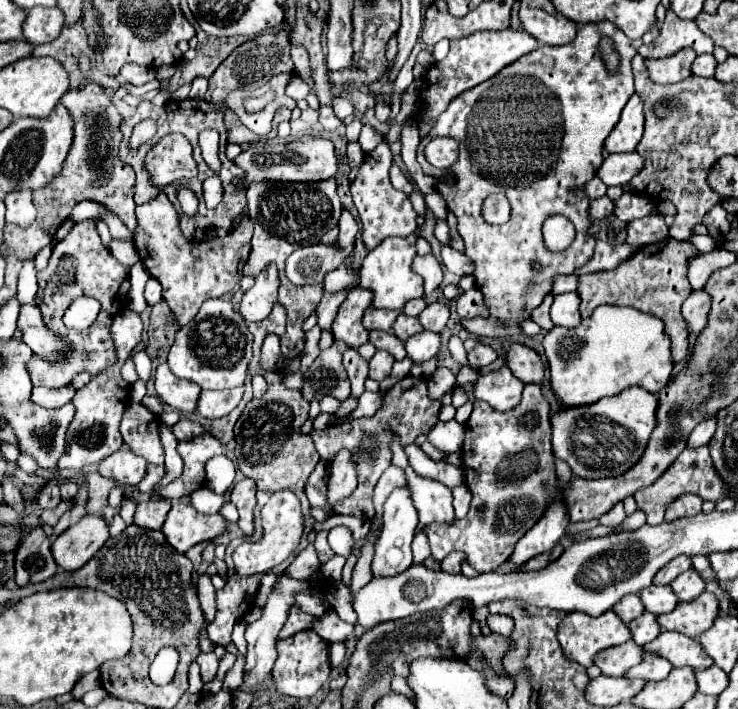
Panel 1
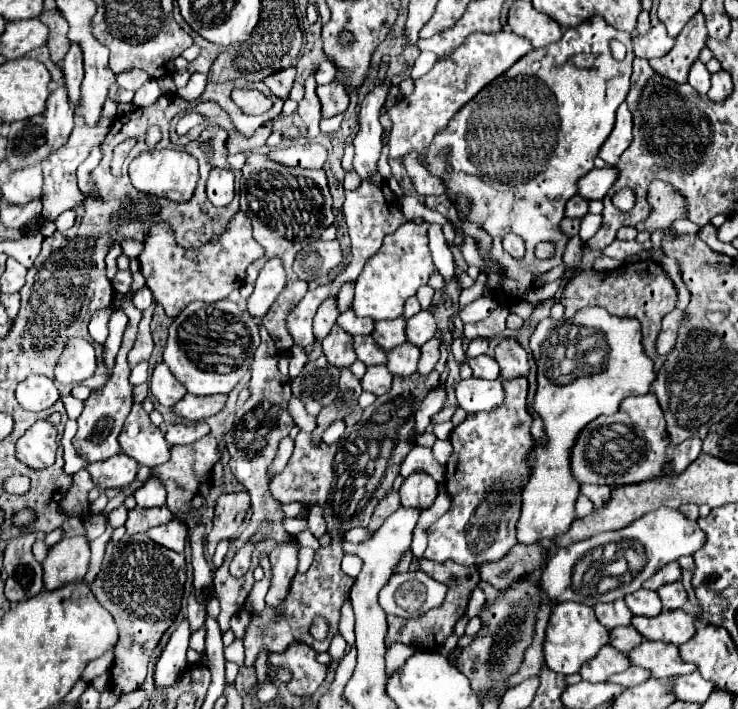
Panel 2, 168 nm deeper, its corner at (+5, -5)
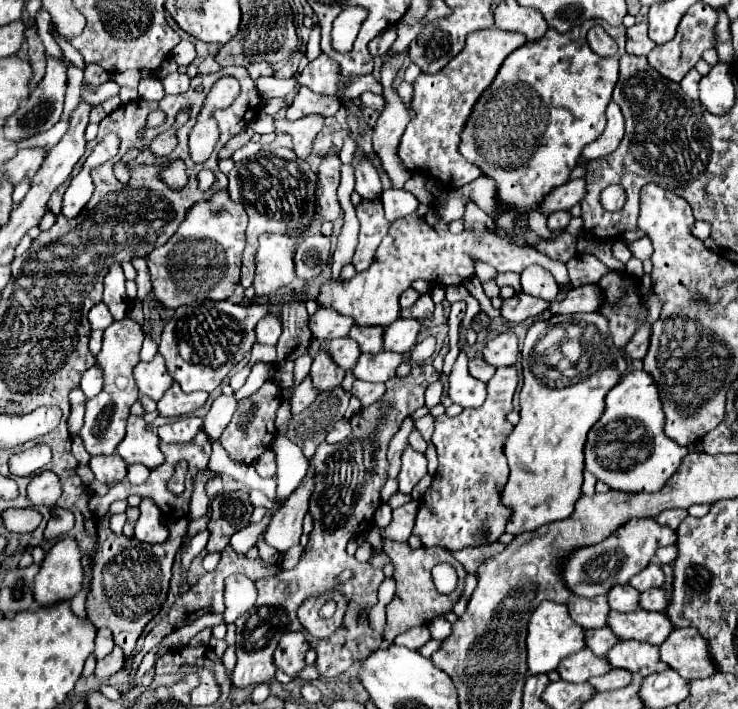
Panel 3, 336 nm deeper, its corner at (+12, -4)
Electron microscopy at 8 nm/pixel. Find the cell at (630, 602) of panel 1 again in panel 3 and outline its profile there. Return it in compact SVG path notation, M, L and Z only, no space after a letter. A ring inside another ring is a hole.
M604 595L596 597L596 599L584 599L584 597L572 597L568 601L568 611L572 615L572 619L584 627L584 629L596 629L596 627L604 627L610 607L608 607L608 599Z

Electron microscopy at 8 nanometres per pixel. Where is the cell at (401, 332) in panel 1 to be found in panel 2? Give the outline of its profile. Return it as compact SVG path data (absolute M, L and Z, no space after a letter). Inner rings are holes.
M395 318L395 320L385 320L385 322L375 322L375 330L371 336L383 352L389 352L391 348L405 342L405 320Z

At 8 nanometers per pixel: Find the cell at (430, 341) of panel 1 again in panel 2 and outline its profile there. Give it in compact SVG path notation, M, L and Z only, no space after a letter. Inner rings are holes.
M405 342L399 348L393 348L391 352L387 352L385 366L393 376L411 376L417 370L419 356L421 356L421 350Z

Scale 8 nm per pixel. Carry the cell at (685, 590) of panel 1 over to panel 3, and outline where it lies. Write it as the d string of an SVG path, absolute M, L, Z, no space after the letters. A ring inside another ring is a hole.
M662 587L644 591L644 593L640 595L640 607L646 609L646 611L660 611L660 613L664 613L666 607L668 607L666 591L664 591Z

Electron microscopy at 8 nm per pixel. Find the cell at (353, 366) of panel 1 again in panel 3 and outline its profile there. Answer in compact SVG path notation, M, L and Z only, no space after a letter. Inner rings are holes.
M334 387L332 391L322 391L310 407L306 407L300 415L294 415L290 419L288 437L296 445L300 445L304 457L310 459L316 447L332 431L334 423L344 417L350 397L352 393L342 387Z

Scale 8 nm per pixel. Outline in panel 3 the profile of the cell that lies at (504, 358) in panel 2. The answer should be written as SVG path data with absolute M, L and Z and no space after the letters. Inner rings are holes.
M500 333L494 339L490 339L484 347L484 359L486 363L494 367L510 367L516 363L518 355L518 339L514 333Z

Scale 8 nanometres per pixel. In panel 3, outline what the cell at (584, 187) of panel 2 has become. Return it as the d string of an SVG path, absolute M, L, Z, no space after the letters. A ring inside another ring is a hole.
M572 179L560 187L556 187L540 205L542 213L552 213L552 211L560 211L560 209L570 209L576 203L580 203L580 199L584 199L584 191L586 191L586 179Z

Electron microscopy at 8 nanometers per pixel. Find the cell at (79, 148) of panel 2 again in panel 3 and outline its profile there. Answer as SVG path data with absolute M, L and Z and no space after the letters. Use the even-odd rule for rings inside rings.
M60 121L58 125L54 125L48 133L44 133L44 135L36 135L36 137L32 137L32 139L24 139L24 141L20 141L18 143L18 147L22 145L22 147L42 147L44 151L50 151L58 141L60 141L60 137L66 133L68 129L67 121Z

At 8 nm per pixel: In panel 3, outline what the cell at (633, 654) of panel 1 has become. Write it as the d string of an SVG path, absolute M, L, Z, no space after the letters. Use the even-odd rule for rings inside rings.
M588 649L578 651L578 653L570 655L570 657L566 657L560 663L560 667L558 667L560 677L564 681L570 681L570 683L584 683L590 677L606 675L608 671L610 671L608 659L606 657L596 657Z

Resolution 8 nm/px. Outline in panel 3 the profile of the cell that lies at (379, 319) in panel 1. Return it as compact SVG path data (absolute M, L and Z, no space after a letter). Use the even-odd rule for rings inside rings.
M320 307L310 317L310 331L320 341L332 341L338 337L346 337L352 325L354 325L354 319L348 319L346 315L340 315L338 311L332 311L328 307Z

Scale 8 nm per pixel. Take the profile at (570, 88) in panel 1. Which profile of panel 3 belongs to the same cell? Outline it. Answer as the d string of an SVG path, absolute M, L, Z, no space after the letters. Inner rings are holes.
M584 21L578 27L572 27L566 33L558 33L556 29L548 29L546 35L534 43L526 43L516 49L500 67L492 85L480 95L464 131L460 133L460 155L464 155L470 163L480 167L482 175L496 181L496 225L512 239L512 243L526 247L526 239L516 235L518 217L526 217L538 209L544 197L558 185L570 179L572 169L578 165L582 149L598 139L606 127L606 105L612 101L612 91L618 81L618 59L624 55L626 27L612 27L608 23L600 23L606 33L618 43L618 53L614 57L596 55L588 41L586 33L594 27L592 21Z

